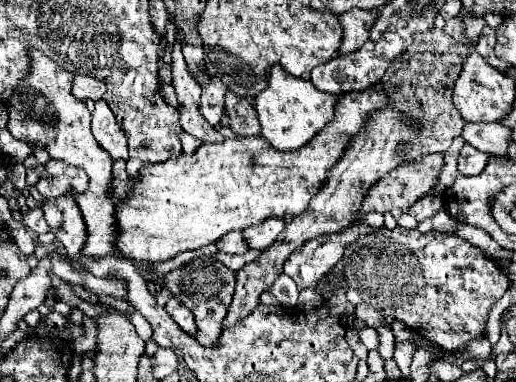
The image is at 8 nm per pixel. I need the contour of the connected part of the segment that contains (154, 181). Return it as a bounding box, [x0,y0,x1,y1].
[115,86,391,262]

